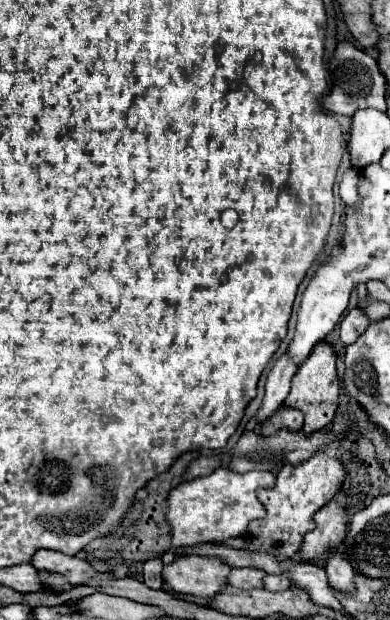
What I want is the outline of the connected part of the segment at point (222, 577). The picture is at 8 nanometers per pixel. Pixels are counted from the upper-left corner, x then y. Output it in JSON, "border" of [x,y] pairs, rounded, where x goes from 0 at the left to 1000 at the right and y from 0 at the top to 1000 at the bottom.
{"border":[[[477,895],[456,898],[441,911],[421,915],[421,940],[436,944],[451,956],[503,960],[503,963],[549,963],[569,947],[585,944],[585,924],[595,915],[574,902]]]}

